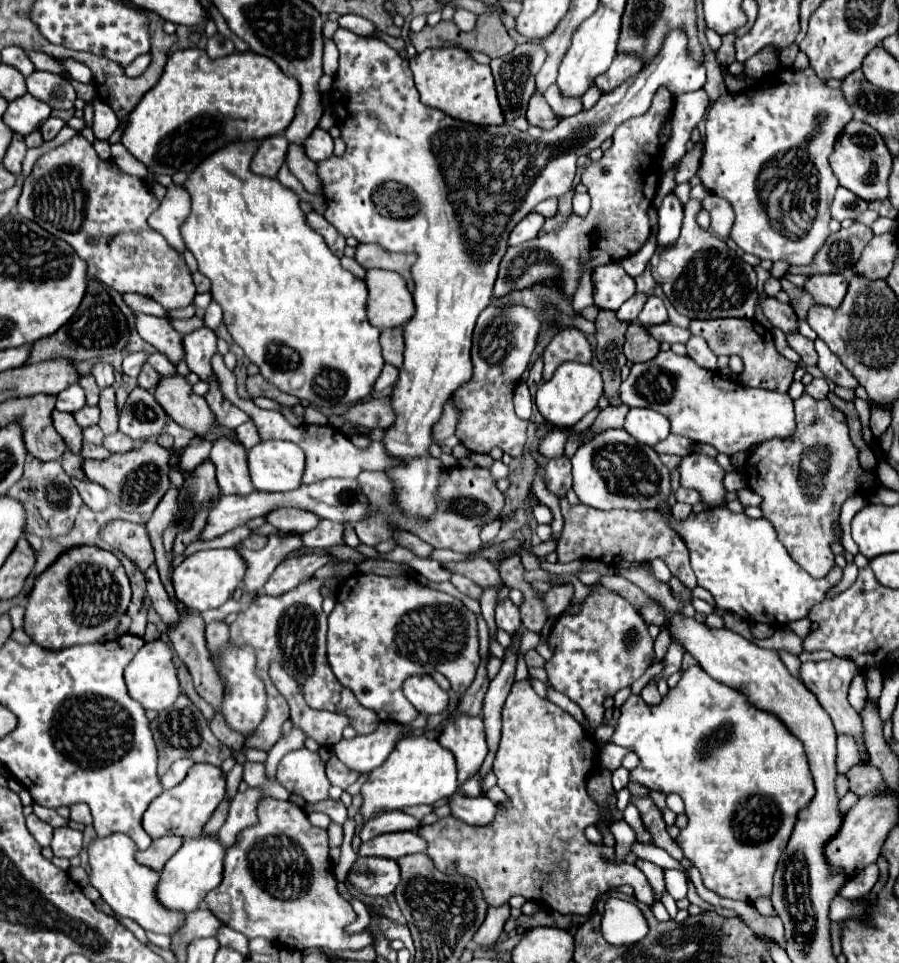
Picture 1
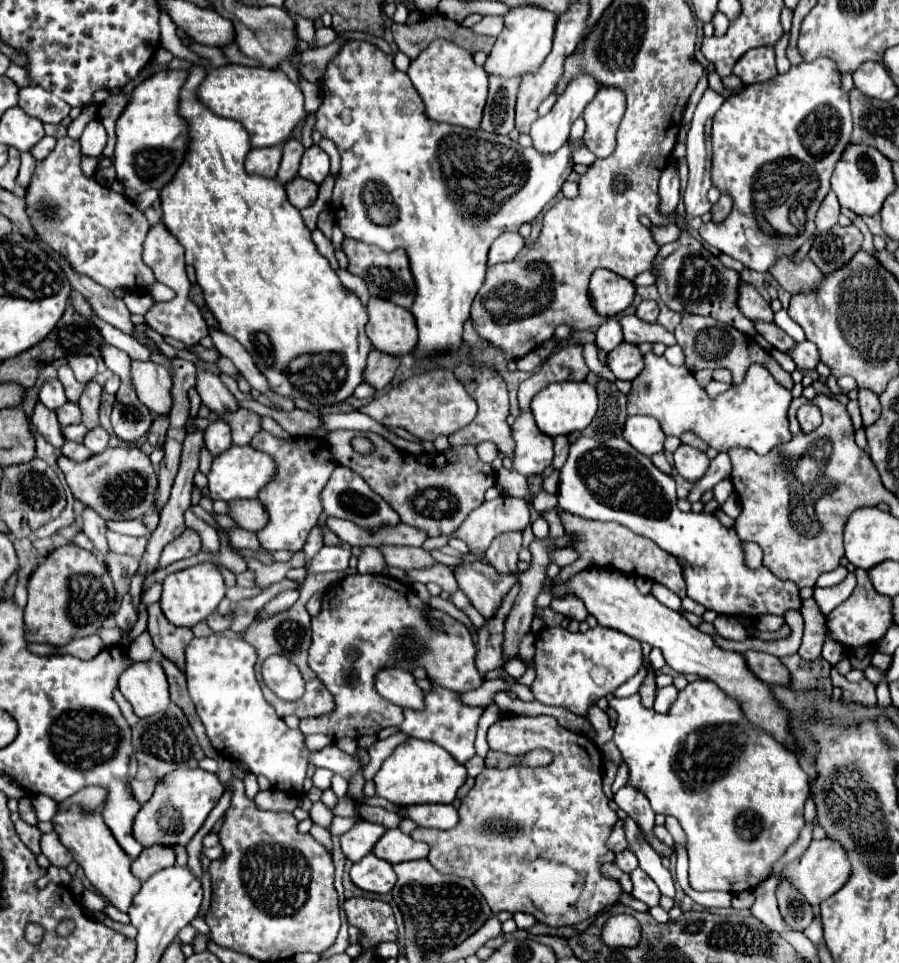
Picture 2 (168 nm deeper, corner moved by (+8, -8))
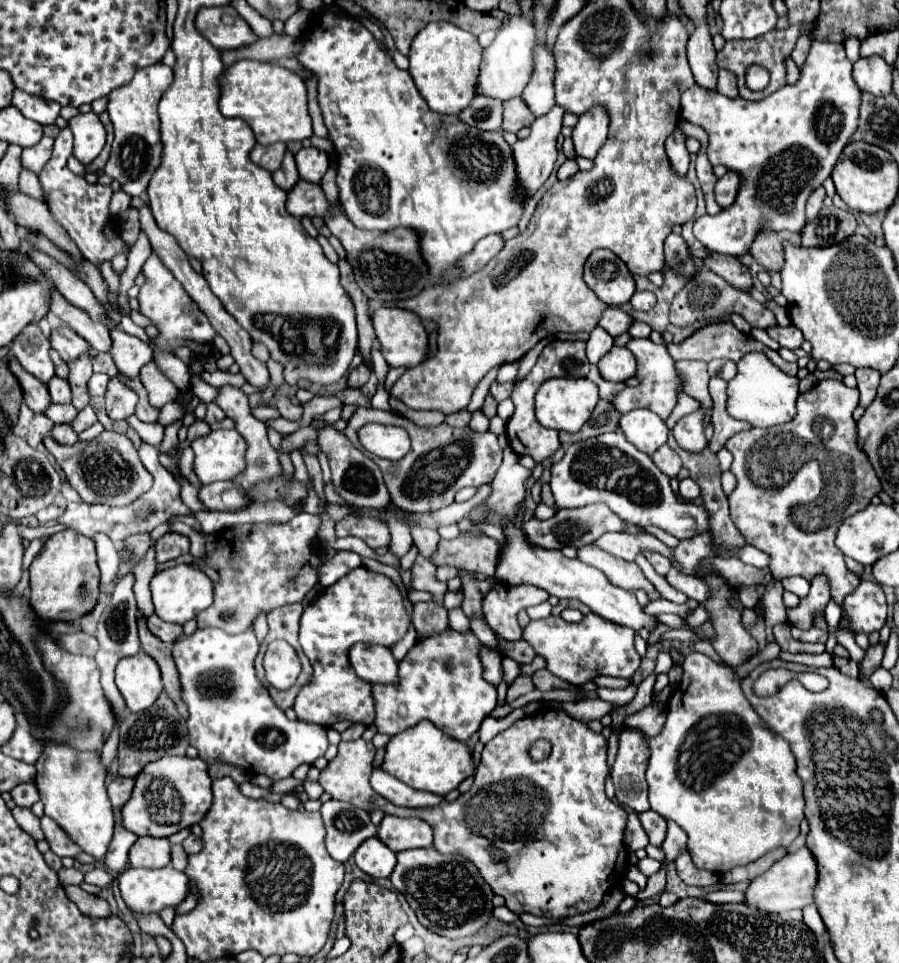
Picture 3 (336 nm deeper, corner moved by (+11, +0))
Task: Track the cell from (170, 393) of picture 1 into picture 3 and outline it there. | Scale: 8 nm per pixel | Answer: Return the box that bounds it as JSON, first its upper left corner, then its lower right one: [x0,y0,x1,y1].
[109,326,153,378]

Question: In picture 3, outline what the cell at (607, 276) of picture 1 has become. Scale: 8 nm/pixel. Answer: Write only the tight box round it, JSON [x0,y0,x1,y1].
[583,248,635,306]

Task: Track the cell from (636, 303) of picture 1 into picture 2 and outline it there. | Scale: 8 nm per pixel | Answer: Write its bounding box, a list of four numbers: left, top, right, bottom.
[596,316,624,352]

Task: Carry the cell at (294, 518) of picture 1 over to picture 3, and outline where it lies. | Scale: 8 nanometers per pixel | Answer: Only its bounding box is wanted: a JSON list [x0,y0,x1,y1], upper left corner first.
[199,482,227,510]

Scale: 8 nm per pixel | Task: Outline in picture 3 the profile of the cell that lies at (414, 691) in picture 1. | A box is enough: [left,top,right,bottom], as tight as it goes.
[349,642,399,684]

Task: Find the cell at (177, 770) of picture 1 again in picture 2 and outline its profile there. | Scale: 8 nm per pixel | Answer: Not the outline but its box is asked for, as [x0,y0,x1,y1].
[132,778,158,802]

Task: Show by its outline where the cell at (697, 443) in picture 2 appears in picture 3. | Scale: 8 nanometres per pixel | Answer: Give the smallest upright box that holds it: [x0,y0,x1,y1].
[675,360,713,408]

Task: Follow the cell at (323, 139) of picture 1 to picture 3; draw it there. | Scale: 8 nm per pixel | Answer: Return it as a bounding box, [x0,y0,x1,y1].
[295,146,329,182]

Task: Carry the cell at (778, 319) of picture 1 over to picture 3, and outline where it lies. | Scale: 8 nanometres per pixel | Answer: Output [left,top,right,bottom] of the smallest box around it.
[703,252,753,290]

